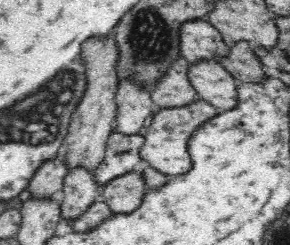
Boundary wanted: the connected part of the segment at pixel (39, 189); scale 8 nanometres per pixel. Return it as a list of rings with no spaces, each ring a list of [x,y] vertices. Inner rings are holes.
[[[62,154],[48,163],[44,163],[41,169],[30,179],[28,191],[31,199],[52,199],[54,193],[63,190],[63,183],[68,169],[62,163]]]

